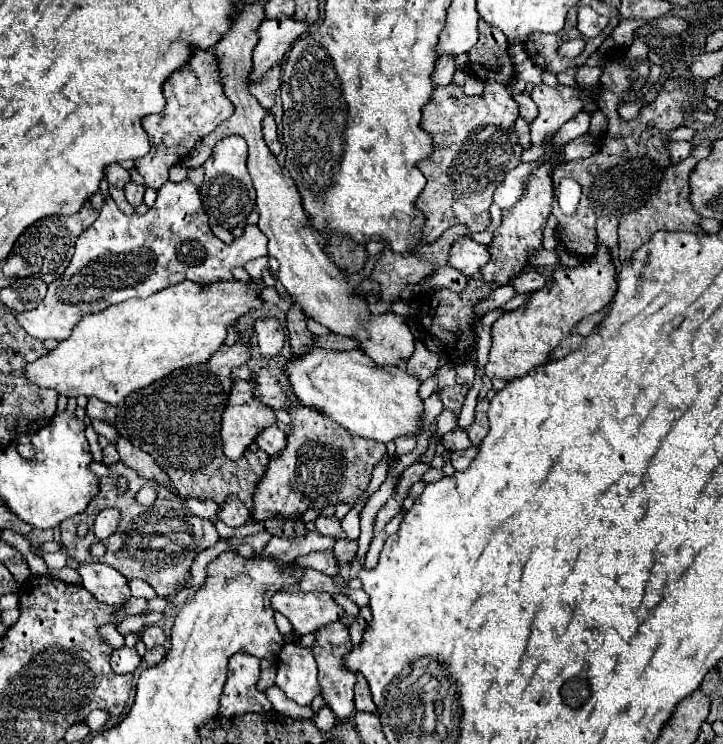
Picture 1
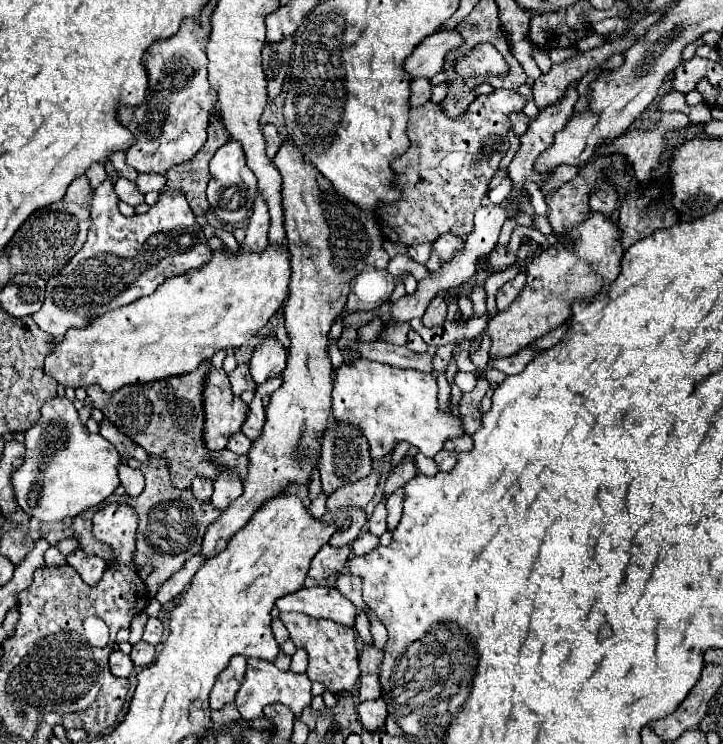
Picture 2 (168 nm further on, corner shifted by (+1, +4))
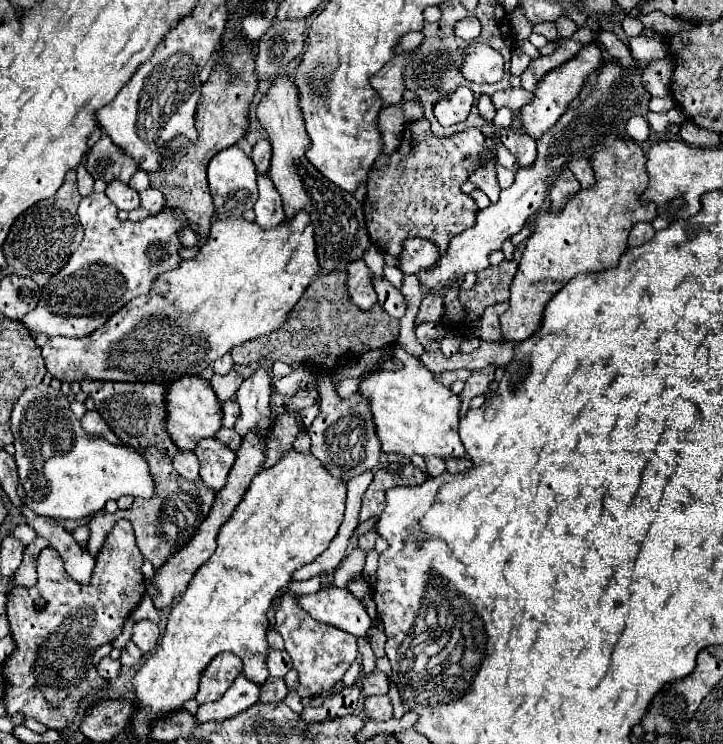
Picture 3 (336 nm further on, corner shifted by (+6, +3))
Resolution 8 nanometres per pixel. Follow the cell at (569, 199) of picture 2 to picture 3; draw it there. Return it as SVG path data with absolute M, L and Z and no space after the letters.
M566 168L560 170L560 172L554 176L554 180L552 180L552 188L550 188L550 192L548 192L550 208L560 210L560 208L568 202L568 198L574 196L578 190L580 190L578 180L576 180Z

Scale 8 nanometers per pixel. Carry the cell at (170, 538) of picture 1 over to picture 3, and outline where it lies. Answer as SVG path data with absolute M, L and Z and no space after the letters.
M148 448L144 450L146 462L150 464L150 472L154 478L154 496L150 500L144 498L136 498L134 504L128 510L118 510L114 514L108 512L96 512L92 516L92 520L88 522L90 526L90 540L88 540L88 552L92 556L98 554L98 548L104 544L106 532L108 528L112 528L112 524L116 522L114 518L128 518L134 526L136 532L136 544L140 548L140 552L144 554L146 560L150 560L154 564L154 568L160 568L176 550L180 550L190 538L192 534L198 530L200 522L208 516L212 504L214 504L214 492L198 478L198 480L184 480L174 468L172 462L168 460L168 456L160 454L156 448Z

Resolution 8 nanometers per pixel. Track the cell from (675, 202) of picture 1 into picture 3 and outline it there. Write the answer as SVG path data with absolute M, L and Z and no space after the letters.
M638 222L638 224L634 224L634 228L630 230L628 244L630 244L630 246L640 246L640 244L648 242L652 236L654 236L654 228L652 228L652 224Z

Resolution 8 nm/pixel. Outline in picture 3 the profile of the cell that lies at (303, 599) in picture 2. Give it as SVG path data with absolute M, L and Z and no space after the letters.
M328 586L318 590L316 594L300 596L298 602L314 620L332 624L354 634L356 638L368 636L372 620L366 614L364 602L356 600L356 596L352 596L352 592L348 590Z

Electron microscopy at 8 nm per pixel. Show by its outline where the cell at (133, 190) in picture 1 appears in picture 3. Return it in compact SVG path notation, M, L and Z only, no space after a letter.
M118 180L112 182L112 184L108 184L106 196L116 204L118 210L130 212L130 210L134 210L134 208L140 206L140 196L138 196L138 192L132 190L128 184L120 184Z

